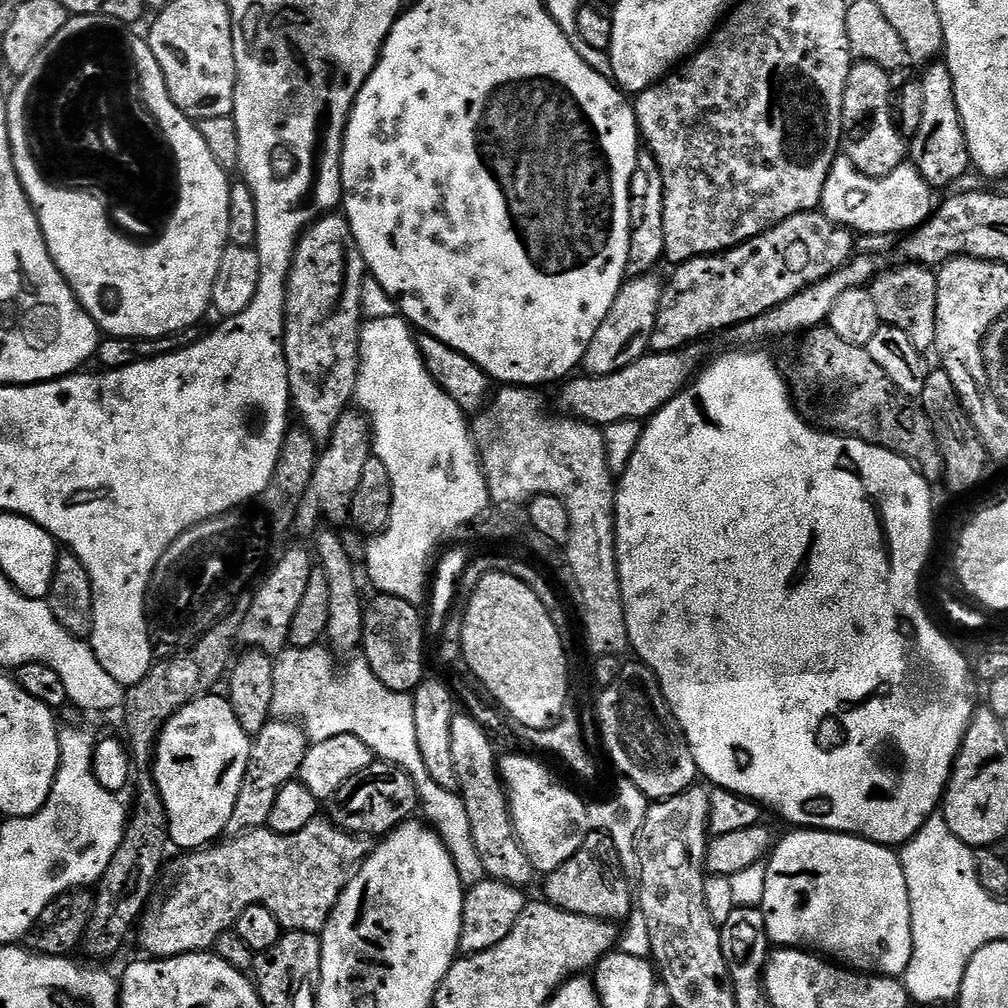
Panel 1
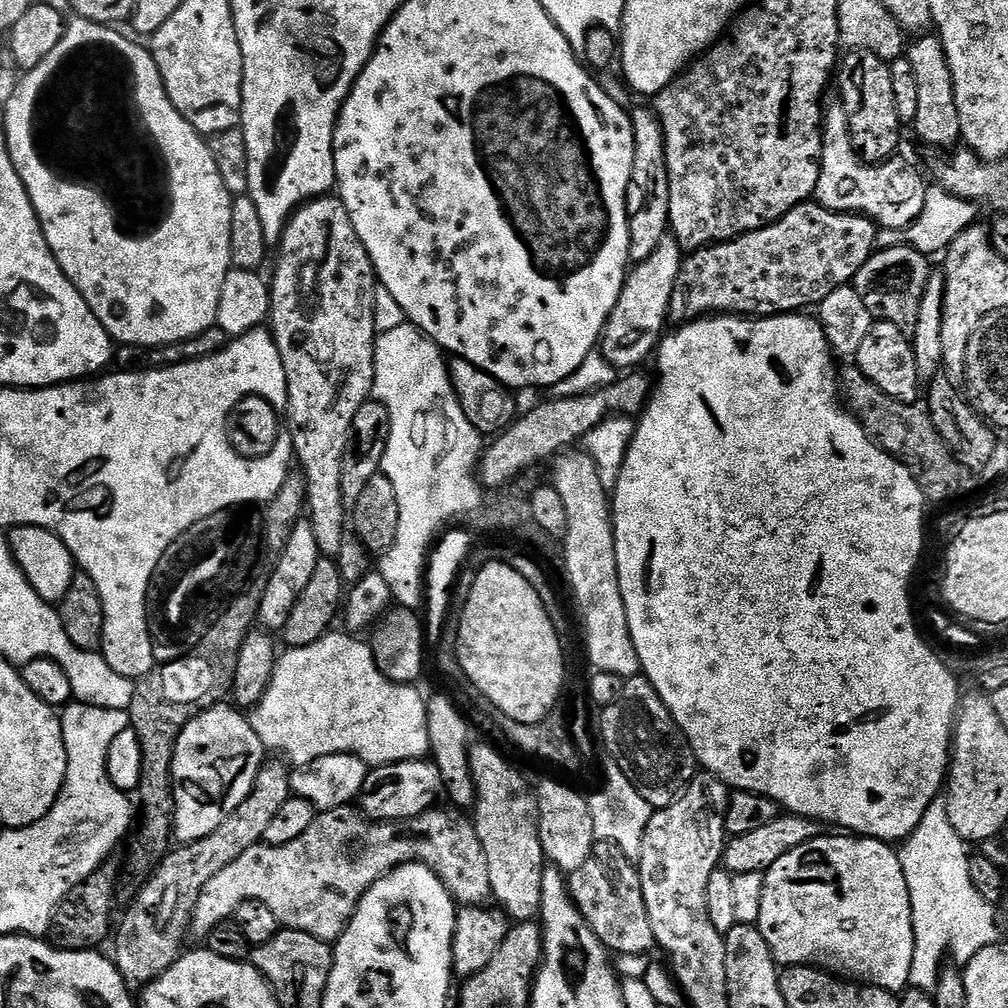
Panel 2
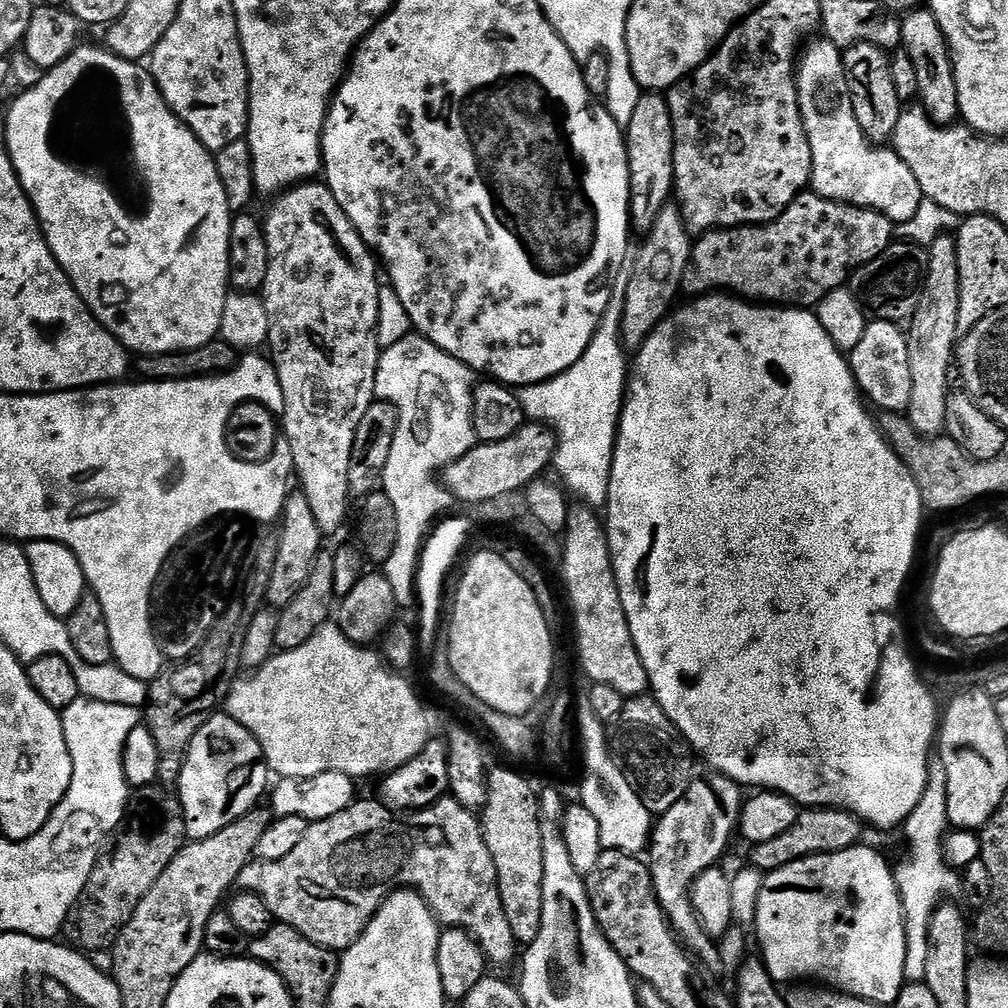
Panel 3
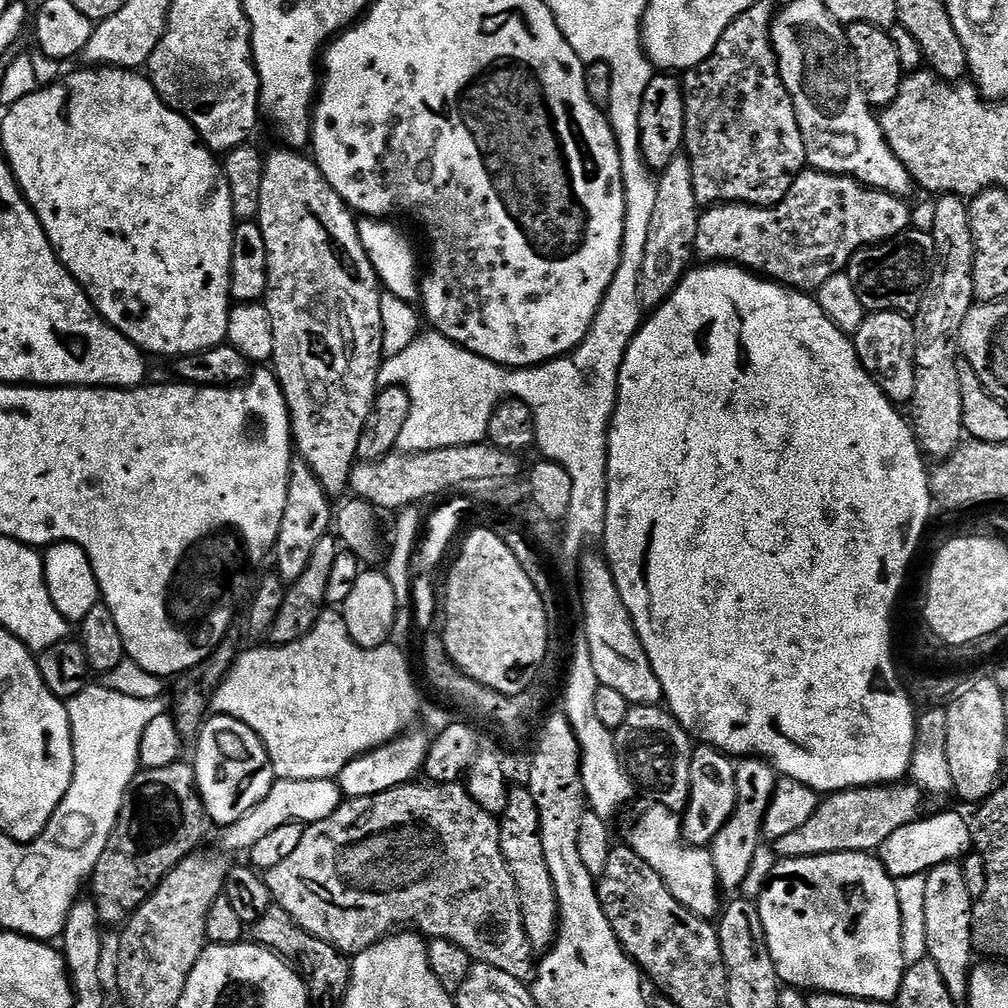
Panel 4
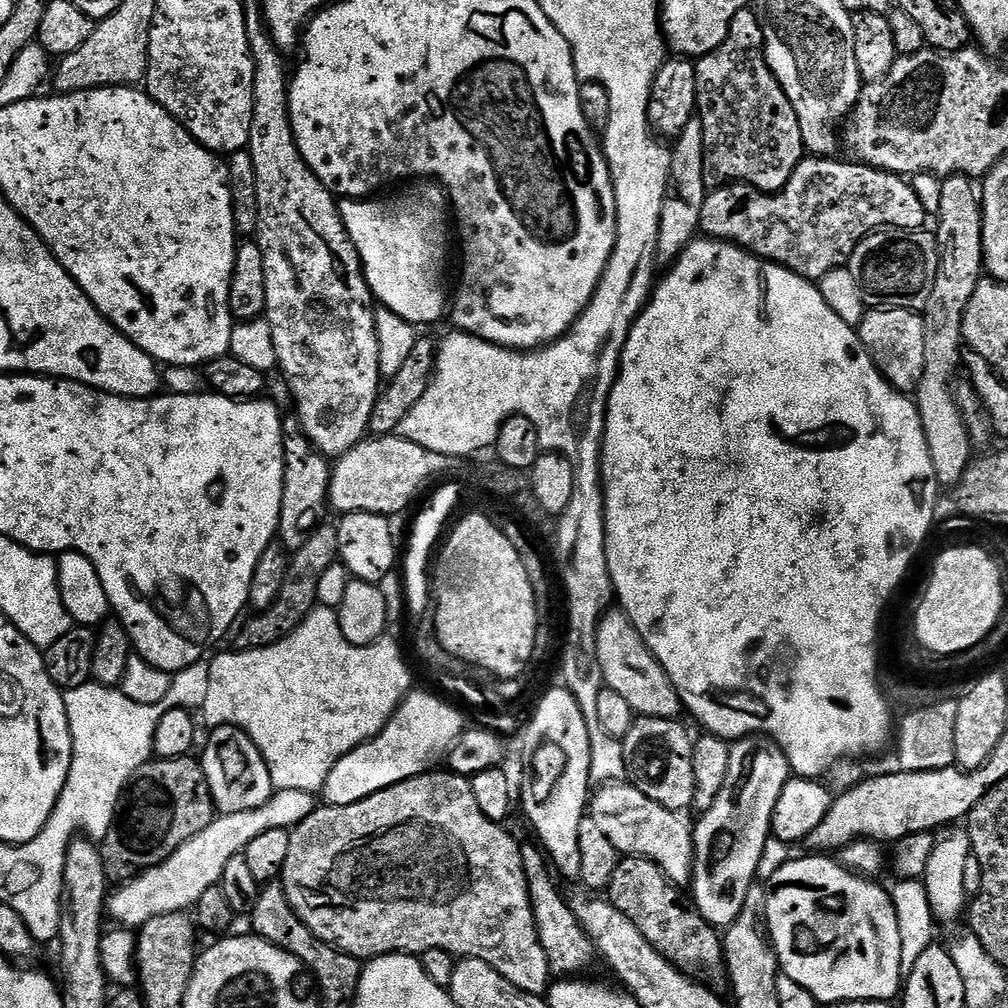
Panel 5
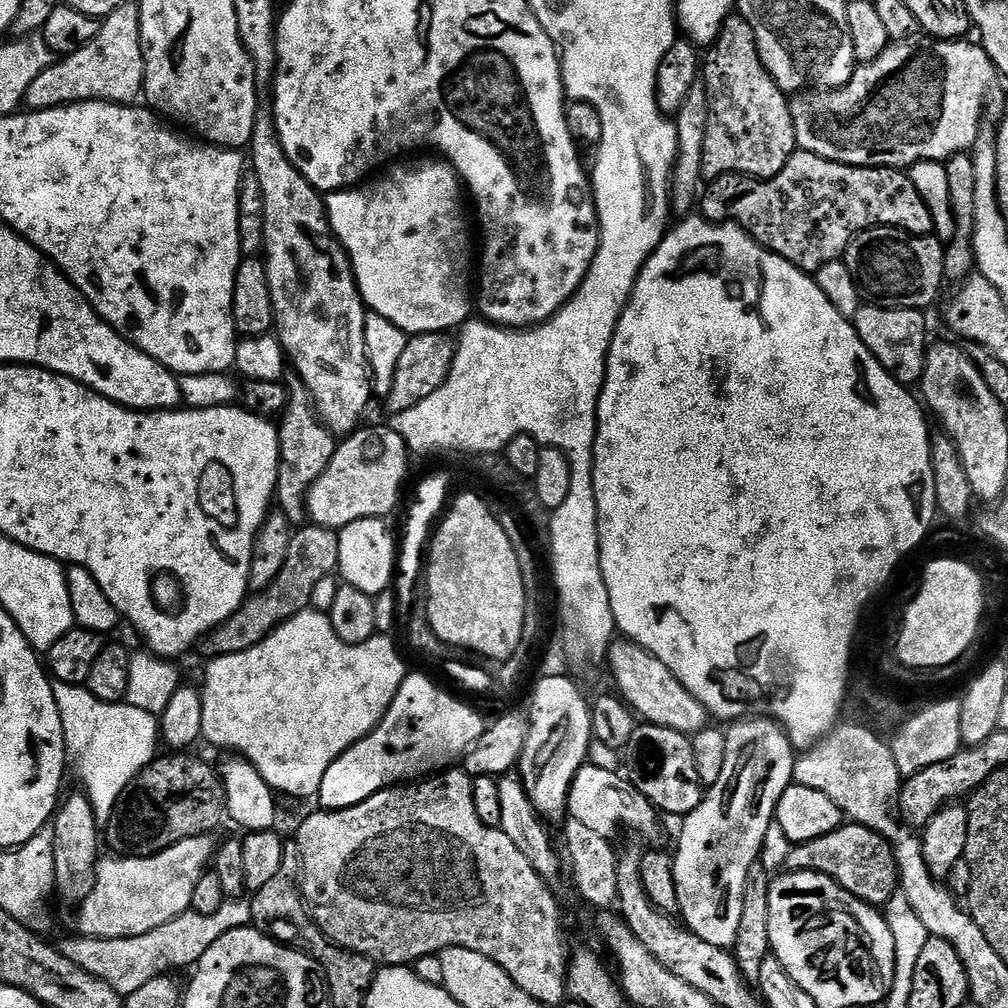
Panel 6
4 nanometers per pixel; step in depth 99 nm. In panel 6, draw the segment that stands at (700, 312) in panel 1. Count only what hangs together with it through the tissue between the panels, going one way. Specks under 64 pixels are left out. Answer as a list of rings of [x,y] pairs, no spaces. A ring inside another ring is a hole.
[[[799,150],[792,155],[790,162],[786,162],[786,166],[782,166],[780,173],[769,180],[741,176],[738,172],[719,176],[703,189],[698,200],[698,212],[713,224],[736,224],[766,250],[786,258],[786,262],[809,274],[826,266],[826,262],[841,259],[852,245],[852,239],[867,228],[901,228],[914,236],[929,235],[934,229],[934,218],[930,218],[930,210],[926,202],[922,202],[922,194],[914,190],[914,182],[907,171],[899,168],[855,168]]]

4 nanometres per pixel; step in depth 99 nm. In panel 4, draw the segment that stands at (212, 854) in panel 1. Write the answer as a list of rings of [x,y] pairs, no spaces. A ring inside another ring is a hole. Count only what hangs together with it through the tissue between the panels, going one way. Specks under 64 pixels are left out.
[[[420,783],[399,784],[396,788],[379,792],[373,796],[345,799],[340,808],[334,810],[334,814],[330,814],[330,818],[317,824],[307,825],[302,834],[302,842],[298,842],[294,854],[290,854],[290,858],[285,858],[283,862],[278,862],[278,866],[267,869],[266,879],[273,901],[282,910],[286,910],[286,914],[290,914],[294,918],[294,922],[298,922],[298,926],[302,926],[310,934],[322,938],[328,944],[336,947],[339,952],[345,954],[365,952],[370,946],[383,940],[384,937],[393,935],[394,930],[411,926],[425,938],[449,940],[462,946],[462,950],[466,950],[466,954],[472,957],[473,961],[489,964],[498,970],[506,970],[506,974],[510,974],[510,978],[518,978],[525,982],[531,981],[534,976],[534,964],[531,964],[534,953],[526,938],[514,874],[510,874],[508,863],[502,854],[500,826],[497,817],[491,816],[489,812],[484,812],[482,806],[478,806],[474,802],[474,798],[463,783]]]

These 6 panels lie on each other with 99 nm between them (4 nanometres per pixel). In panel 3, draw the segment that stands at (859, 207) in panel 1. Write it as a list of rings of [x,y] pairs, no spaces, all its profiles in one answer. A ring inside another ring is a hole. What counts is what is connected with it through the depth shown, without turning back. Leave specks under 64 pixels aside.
[[[819,39],[803,49],[796,69],[800,113],[812,147],[811,189],[831,200],[887,212],[897,225],[903,226],[918,214],[918,206],[926,198],[922,186],[918,178],[914,178],[914,170],[910,170],[895,148],[868,139],[852,105],[844,52],[834,41]]]

